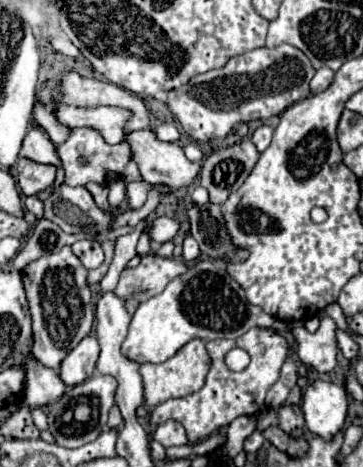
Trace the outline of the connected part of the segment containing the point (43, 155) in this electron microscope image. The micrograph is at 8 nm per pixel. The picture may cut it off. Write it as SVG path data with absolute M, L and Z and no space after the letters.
M31 129L25 139L23 139L23 147L19 151L19 157L27 157L35 163L47 163L47 165L55 165L58 169L57 178L53 185L58 187L64 182L64 169L62 167L57 153L55 153L55 145L51 143L51 139L45 135L45 131L41 129Z

